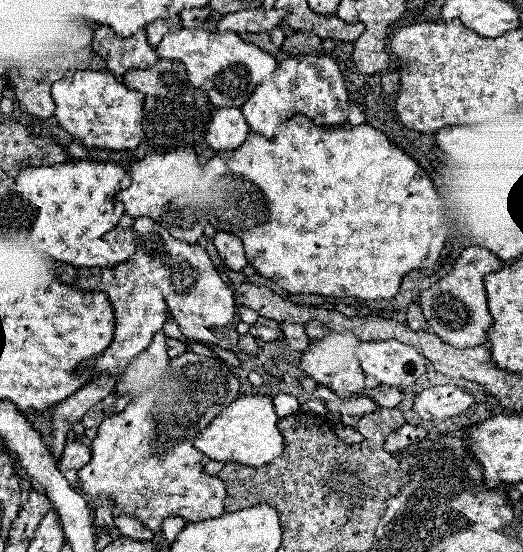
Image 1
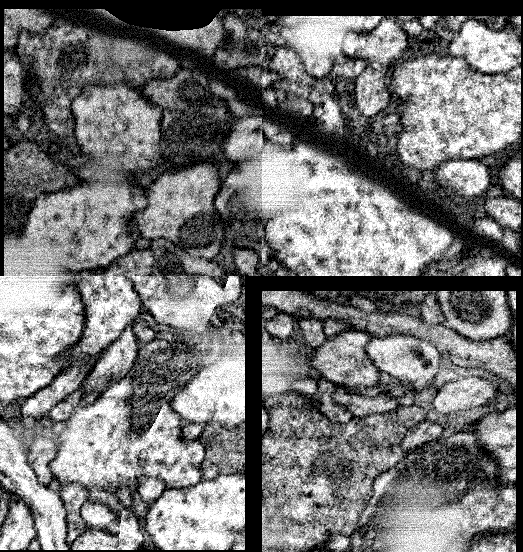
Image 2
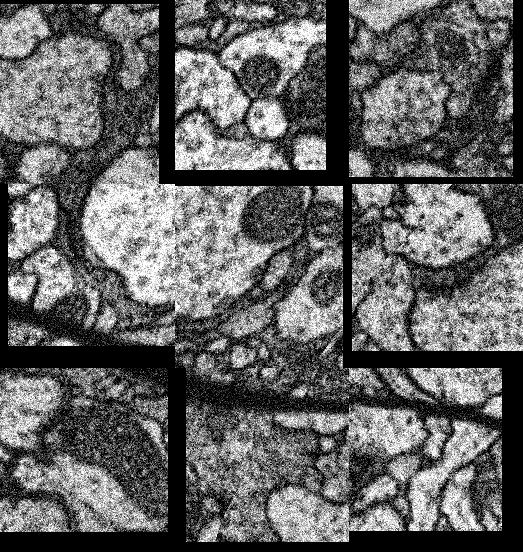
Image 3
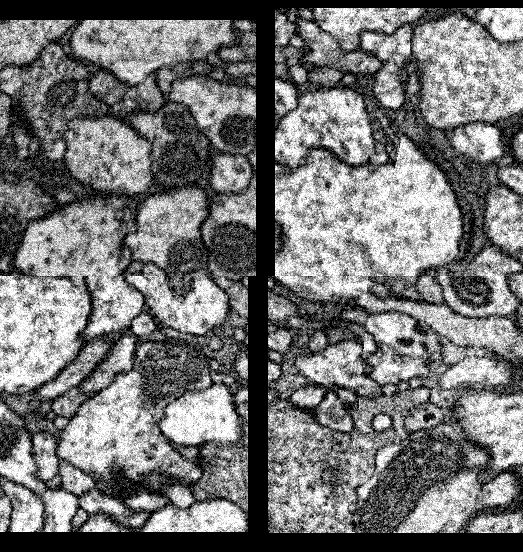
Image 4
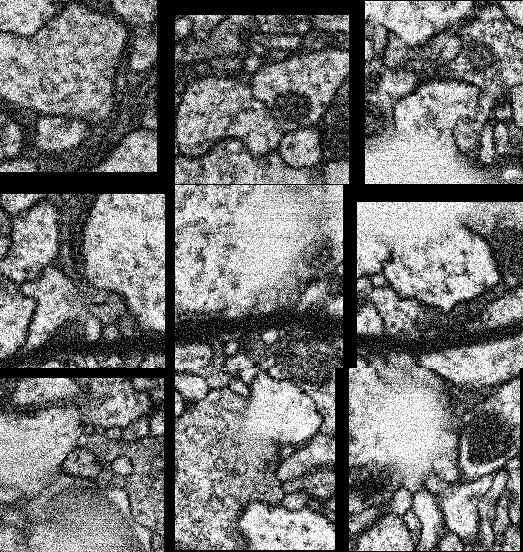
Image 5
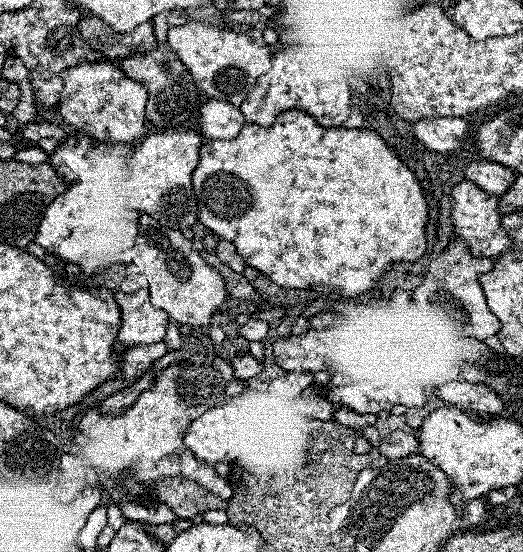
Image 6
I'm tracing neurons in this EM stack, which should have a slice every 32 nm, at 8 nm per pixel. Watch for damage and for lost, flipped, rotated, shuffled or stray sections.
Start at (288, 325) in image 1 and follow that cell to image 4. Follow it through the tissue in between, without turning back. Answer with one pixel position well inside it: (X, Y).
(318, 342)

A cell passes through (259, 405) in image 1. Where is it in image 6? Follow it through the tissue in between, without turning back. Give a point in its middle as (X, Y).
(219, 437)

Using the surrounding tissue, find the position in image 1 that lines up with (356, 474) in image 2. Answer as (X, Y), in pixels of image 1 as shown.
(367, 496)

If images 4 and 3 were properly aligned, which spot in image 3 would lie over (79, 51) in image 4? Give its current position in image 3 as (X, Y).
(432, 1)

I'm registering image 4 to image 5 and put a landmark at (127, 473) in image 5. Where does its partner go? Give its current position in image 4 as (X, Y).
(377, 431)

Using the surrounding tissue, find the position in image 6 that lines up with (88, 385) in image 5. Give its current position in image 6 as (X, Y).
(421, 393)

